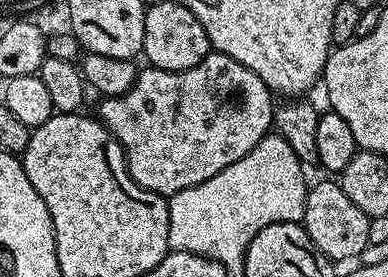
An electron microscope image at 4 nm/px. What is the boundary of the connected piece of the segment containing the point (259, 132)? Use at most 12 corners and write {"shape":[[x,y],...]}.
{"shape":[[208,52],[148,65],[97,117],[170,196],[272,129],[271,89]]}

